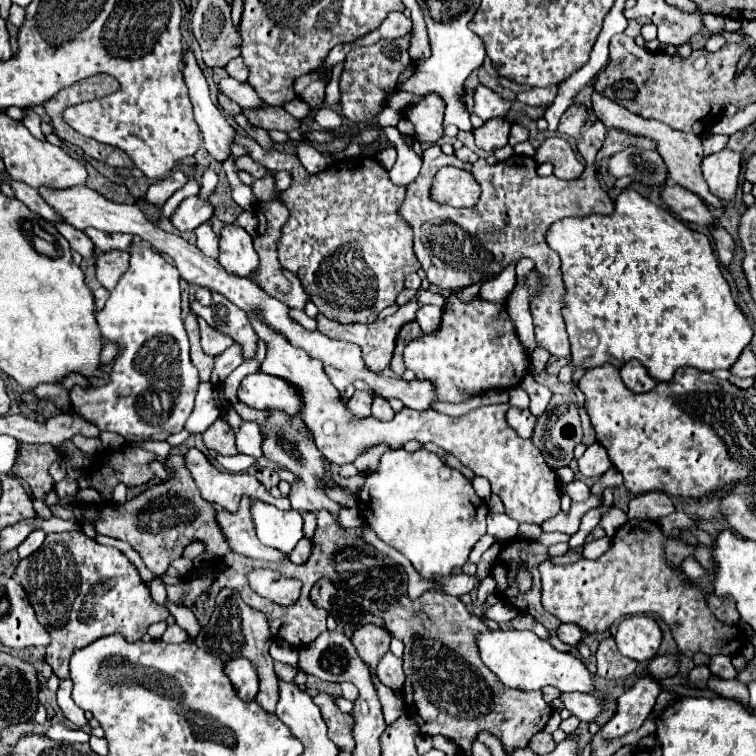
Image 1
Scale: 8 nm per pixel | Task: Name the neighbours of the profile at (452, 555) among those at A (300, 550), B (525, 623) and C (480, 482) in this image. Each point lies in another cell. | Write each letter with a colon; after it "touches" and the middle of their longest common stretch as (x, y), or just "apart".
A: apart
B: apart
C: touches (477, 494)

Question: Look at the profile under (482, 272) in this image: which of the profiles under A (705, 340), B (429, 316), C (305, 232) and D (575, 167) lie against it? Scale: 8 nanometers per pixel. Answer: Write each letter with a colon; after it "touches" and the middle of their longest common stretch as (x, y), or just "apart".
A: touches (561, 269)
B: apart
C: touches (409, 229)
D: touches (565, 179)

